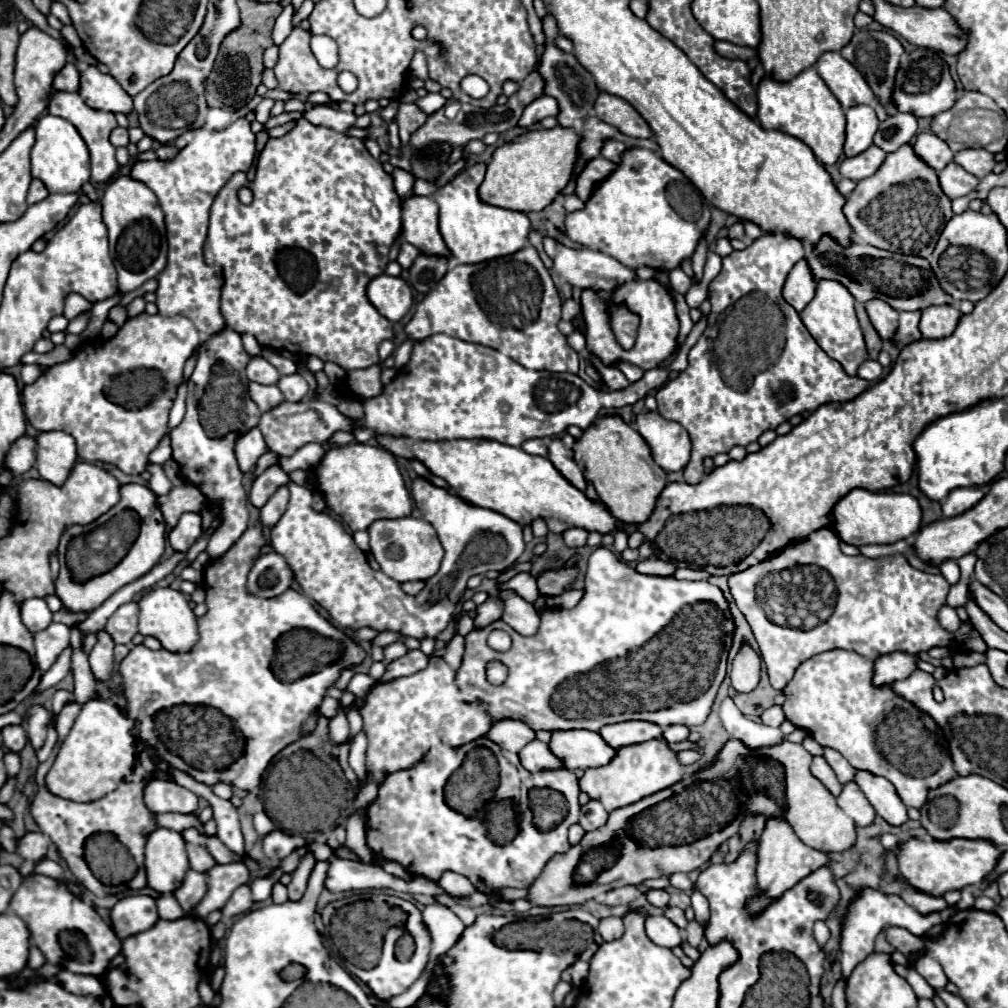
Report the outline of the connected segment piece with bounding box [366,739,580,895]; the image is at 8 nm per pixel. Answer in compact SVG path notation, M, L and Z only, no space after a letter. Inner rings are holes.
M476 739L472 743L460 745L458 749L474 749L474 747L488 747L498 749L498 765L500 765L500 783L502 783L502 799L514 801L514 813L521 818L516 837L506 843L498 845L488 835L483 823L482 811L475 816L464 817L452 811L444 799L442 789L448 777L462 765L464 757L438 757L438 749L454 749L448 745L430 747L414 767L404 771L386 773L384 781L378 785L378 797L368 805L368 821L366 821L366 845L372 851L374 859L382 857L386 861L400 863L410 875L422 875L432 881L438 881L442 873L454 871L470 879L476 891L486 895L496 893L504 887L518 887L528 889L544 871L546 863L570 849L568 843L568 827L578 823L580 805L578 805L578 777L568 769L544 769L540 773L526 771L518 755L504 751L496 743L488 743L486 739ZM532 787L550 787L560 791L568 801L568 817L558 825L558 829L550 829L550 833L538 833L533 823L532 812L522 814L526 807L522 807L522 793Z

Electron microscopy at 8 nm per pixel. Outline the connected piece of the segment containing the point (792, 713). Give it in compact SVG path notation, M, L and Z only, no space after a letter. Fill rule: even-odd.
M832 649L818 653L806 659L796 669L794 679L784 689L786 703L782 705L782 709L790 723L806 729L810 737L814 737L822 747L832 747L840 751L854 769L866 769L872 775L880 775L888 779L896 787L906 807L920 809L926 803L926 791L936 789L958 775L950 759L948 743L942 739L938 727L934 727L936 721L928 713L920 711L910 701L904 703L904 697L896 695L892 685L876 687L872 683L872 675L874 675L874 661L854 651Z

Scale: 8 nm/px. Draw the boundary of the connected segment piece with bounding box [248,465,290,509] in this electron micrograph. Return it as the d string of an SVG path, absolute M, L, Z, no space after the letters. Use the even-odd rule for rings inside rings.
M268 467L264 473L260 473L254 483L252 483L252 489L250 489L250 503L260 509L266 505L266 501L270 499L270 495L284 483L290 483L290 477L278 467Z

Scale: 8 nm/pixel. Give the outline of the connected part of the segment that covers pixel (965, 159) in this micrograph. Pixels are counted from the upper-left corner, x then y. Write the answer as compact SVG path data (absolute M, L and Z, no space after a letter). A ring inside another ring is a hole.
M962 149L954 155L954 161L978 179L992 173L992 167L996 163L994 155L986 149Z

